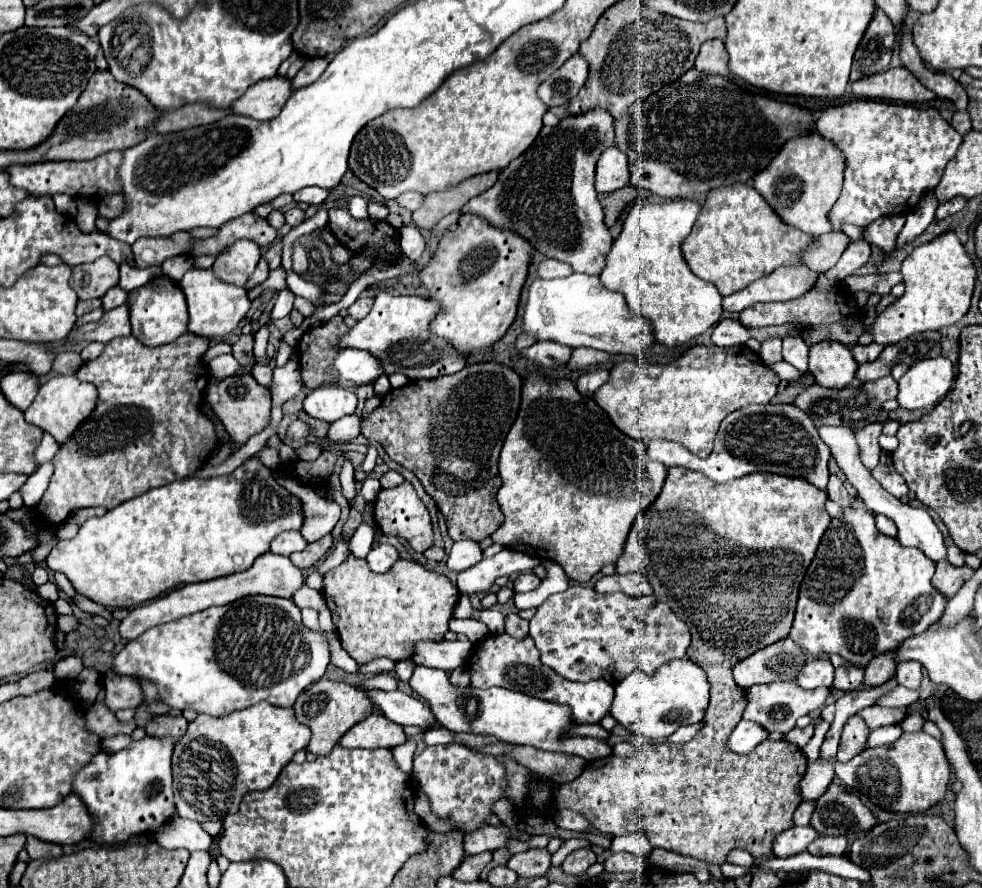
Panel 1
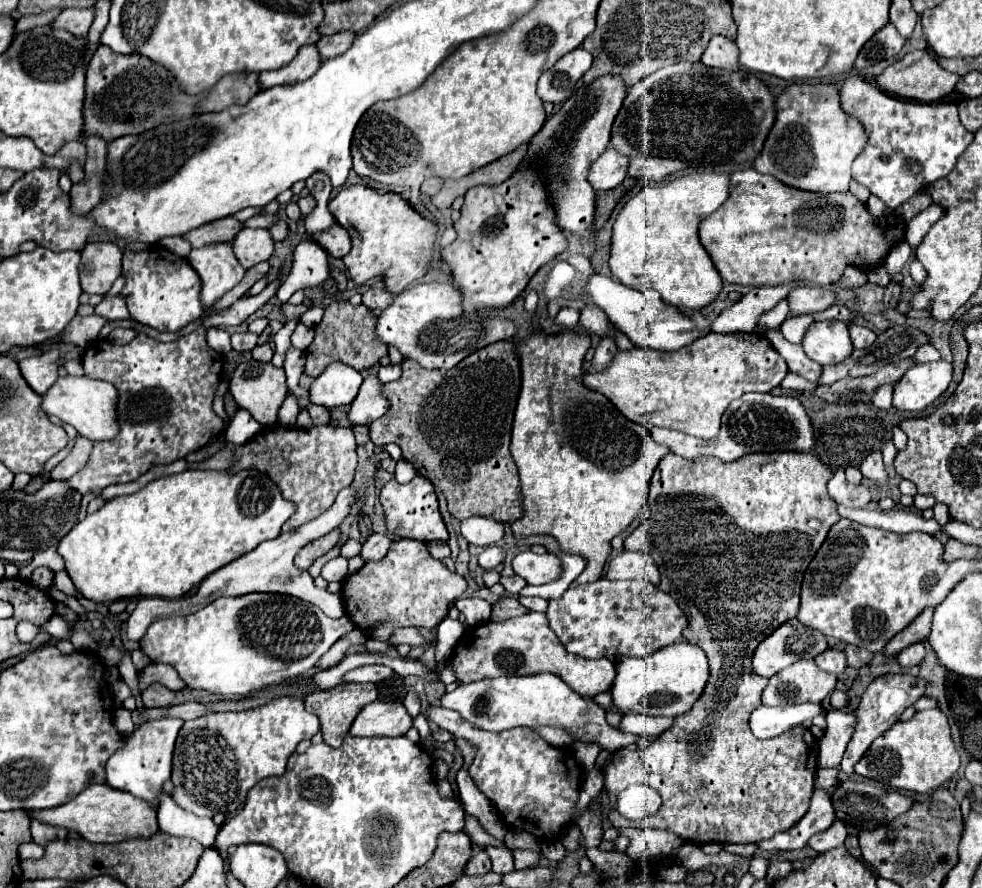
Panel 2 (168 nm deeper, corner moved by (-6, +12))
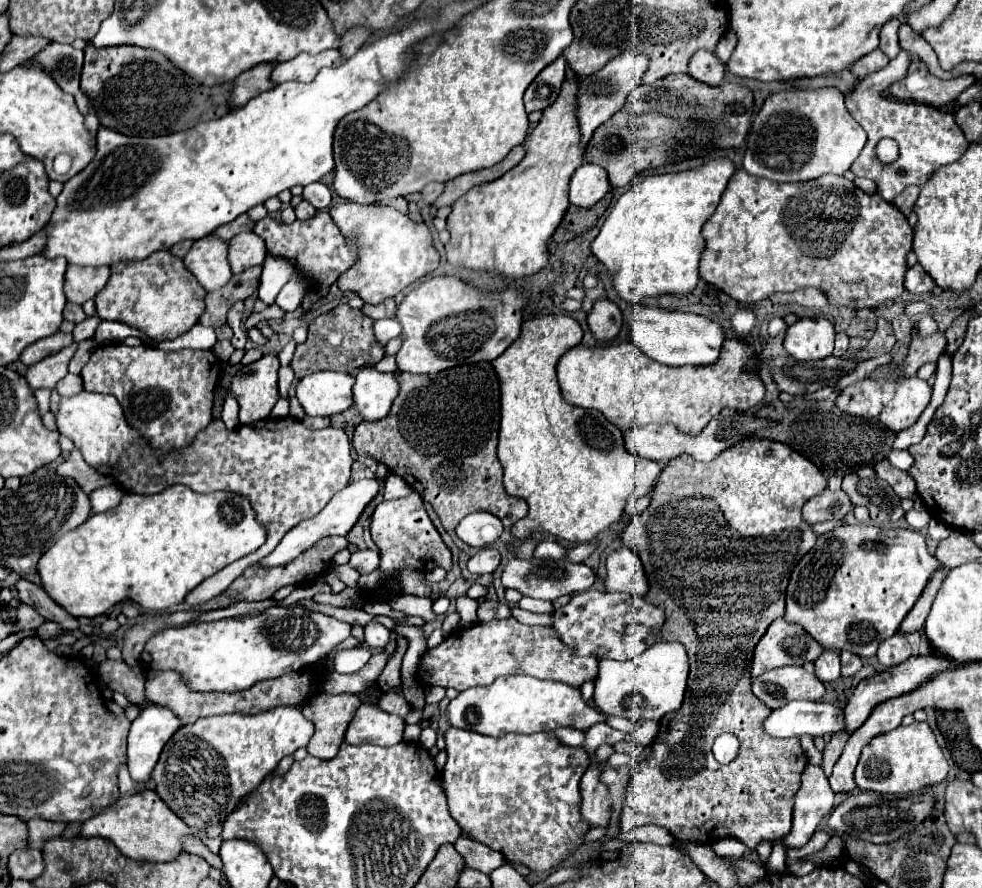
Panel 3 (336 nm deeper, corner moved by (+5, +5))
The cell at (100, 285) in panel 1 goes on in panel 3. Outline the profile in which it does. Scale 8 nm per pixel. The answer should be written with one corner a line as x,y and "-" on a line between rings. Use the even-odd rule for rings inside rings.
69,265
65,273
65,297
71,303
83,305
93,299
109,279
109,267
79,267

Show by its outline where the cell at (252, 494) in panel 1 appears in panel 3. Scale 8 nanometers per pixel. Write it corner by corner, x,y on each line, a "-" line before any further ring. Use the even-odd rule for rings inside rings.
175,485
151,497
125,495
115,509
93,513
83,525
65,533
41,555
37,573
45,593
73,617
91,619
103,615
121,601
133,601
143,609
161,611
183,603
185,595
207,577
257,551
265,543
265,537
265,527
257,523
255,511
245,497
227,491
195,493
189,487

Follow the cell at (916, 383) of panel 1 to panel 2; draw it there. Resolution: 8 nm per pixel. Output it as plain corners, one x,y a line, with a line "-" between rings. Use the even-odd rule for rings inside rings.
946,360
914,364
898,384
894,384
894,406
918,412
930,406
950,384
952,364

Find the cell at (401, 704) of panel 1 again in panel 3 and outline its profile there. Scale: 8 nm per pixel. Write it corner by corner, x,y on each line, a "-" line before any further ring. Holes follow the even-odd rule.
451,727
445,733
445,741
447,741
447,763
443,767
443,789
447,795
447,803
449,803
449,813
451,817
455,817
455,821
459,823
459,827
475,841
487,845
489,849
495,849
499,853
505,855
505,859
513,865
525,865
533,871
549,871
557,865
561,865
573,851
577,851
585,841
585,833
589,831
589,825
583,821
581,817
581,793
579,793
579,781
581,775
587,771
589,765
589,755
583,751
583,747
569,747
563,745
555,733
547,731
547,733
533,733
533,735
521,735
521,733
507,733
503,737
487,737
481,733
473,733
473,731
465,731
465,729
455,729

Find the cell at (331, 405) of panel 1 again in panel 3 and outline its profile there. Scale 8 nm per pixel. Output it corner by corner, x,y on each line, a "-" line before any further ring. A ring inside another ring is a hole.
319,371
297,383
297,399
307,415
329,417
353,405
353,383
355,379
349,373

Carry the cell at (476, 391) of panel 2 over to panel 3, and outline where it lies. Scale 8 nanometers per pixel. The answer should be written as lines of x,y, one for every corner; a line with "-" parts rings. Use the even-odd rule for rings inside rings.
481,361
473,365
459,365
435,375
399,373
399,395
387,417
379,421
363,421
355,427
353,447
357,455
373,457
383,463
391,473
407,481
423,501
431,503
437,517
447,531
473,511
489,511
497,515
505,527
515,525
527,515
527,503
503,489
503,467
497,457
497,431
499,431
499,379
491,363

